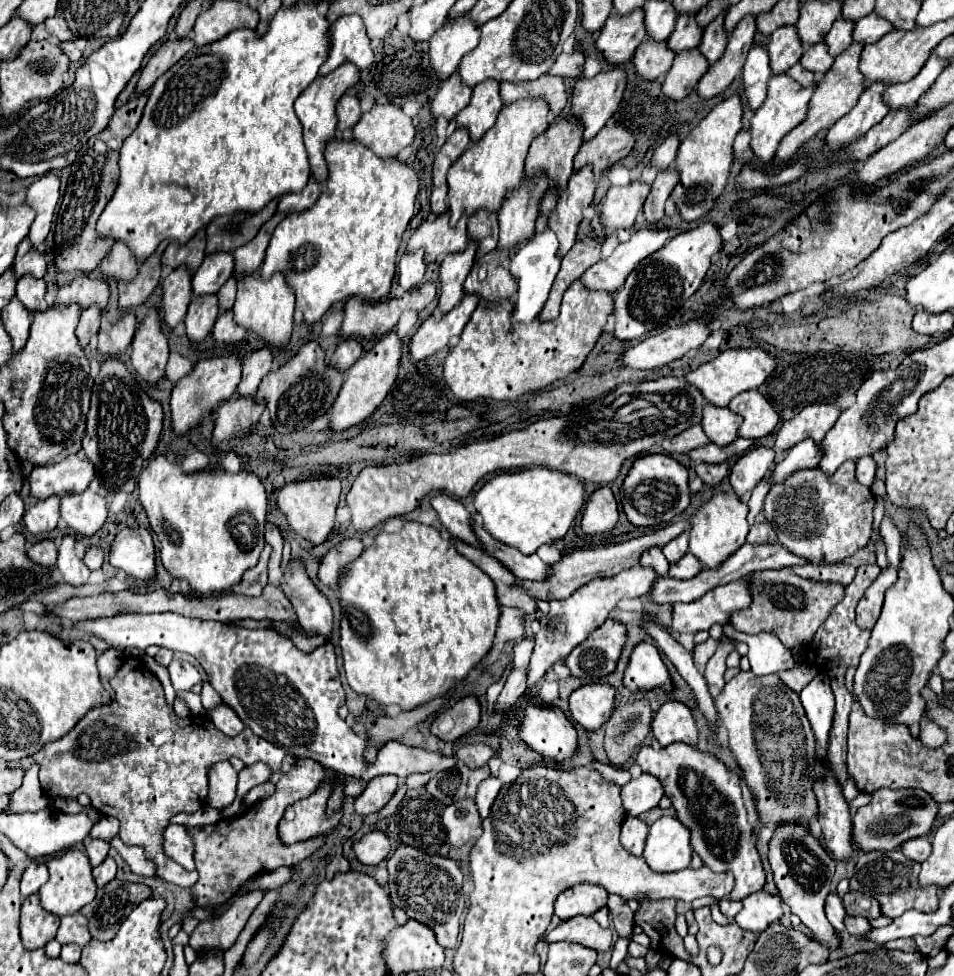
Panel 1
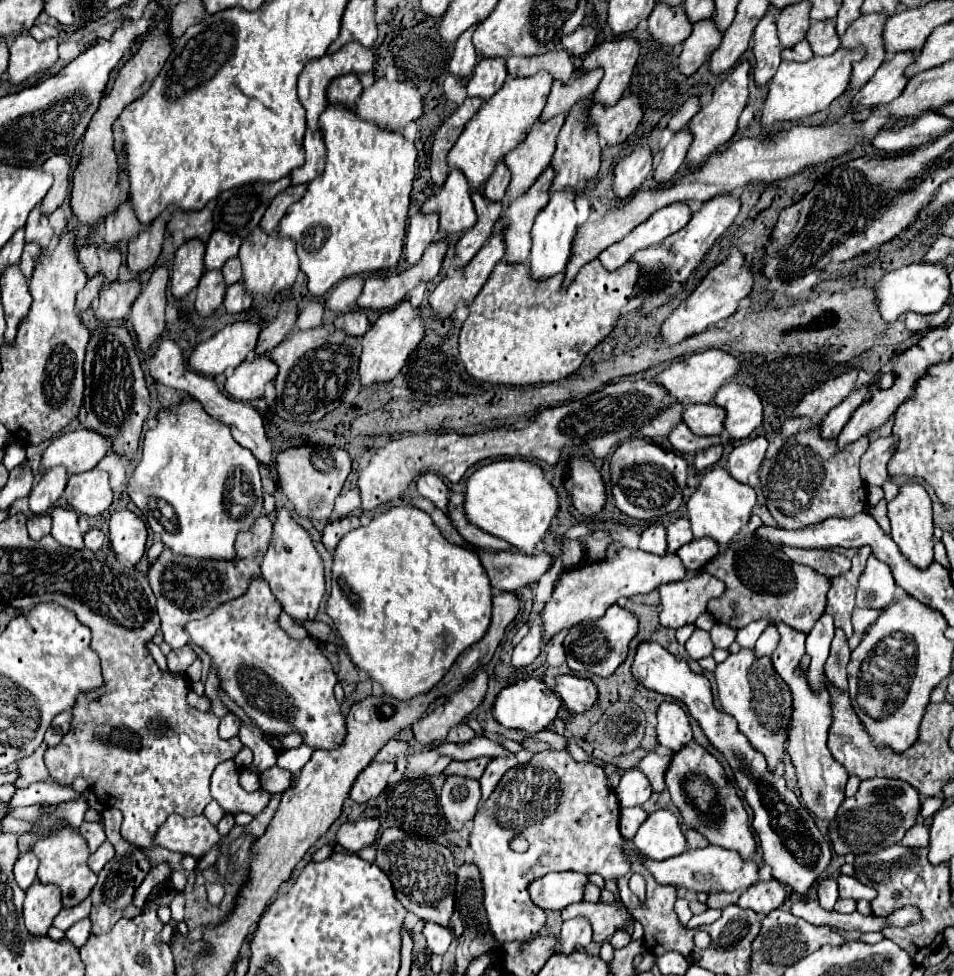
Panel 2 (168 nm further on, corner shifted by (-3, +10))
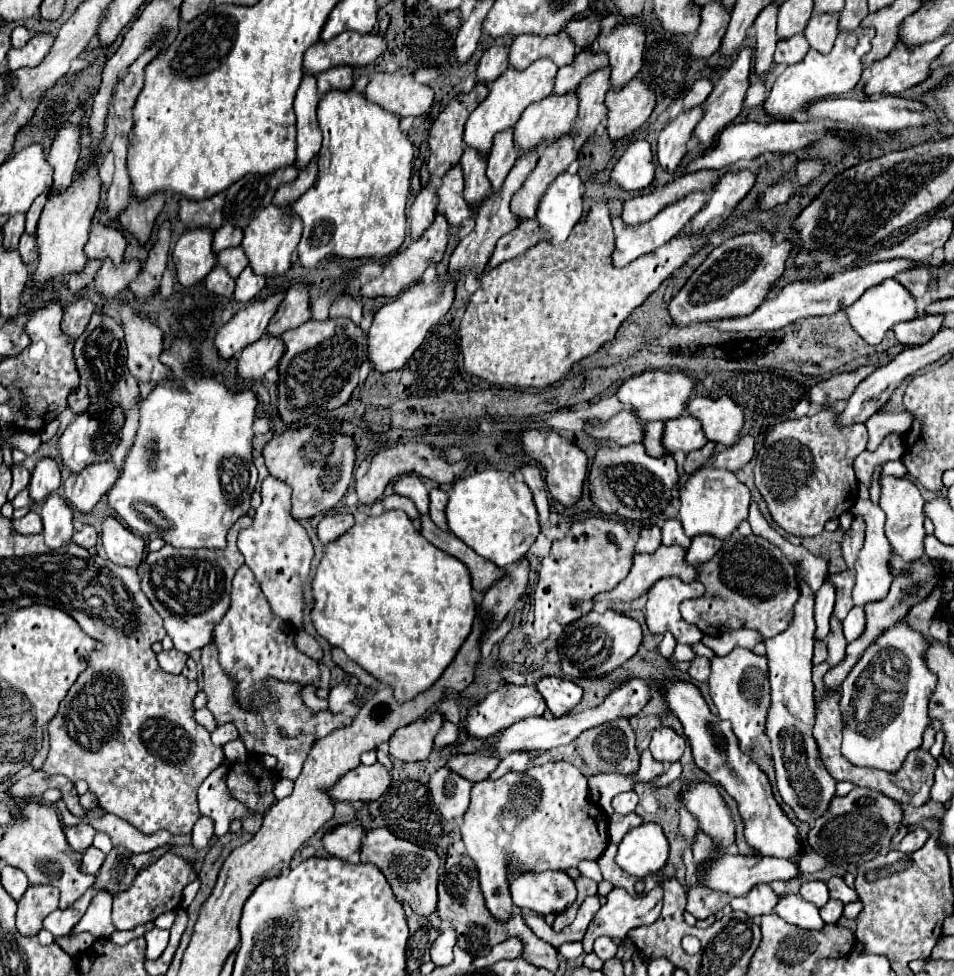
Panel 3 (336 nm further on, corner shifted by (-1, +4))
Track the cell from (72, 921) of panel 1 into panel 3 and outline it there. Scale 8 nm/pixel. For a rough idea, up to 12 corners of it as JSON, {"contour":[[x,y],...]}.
{"contour":[[91,887],[73,907],[47,915],[43,929],[55,937],[69,935],[83,917],[91,899]]}

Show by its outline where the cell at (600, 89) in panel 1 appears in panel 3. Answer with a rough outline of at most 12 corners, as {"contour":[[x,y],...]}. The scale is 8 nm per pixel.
{"contour":[[619,25],[591,51],[607,53],[619,91],[641,69],[645,31]]}

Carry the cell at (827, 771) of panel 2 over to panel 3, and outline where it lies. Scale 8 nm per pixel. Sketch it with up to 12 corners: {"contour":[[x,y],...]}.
{"contour":[[813,591],[763,639],[703,637],[717,655],[767,647],[777,789],[809,824],[835,797],[813,737]]}

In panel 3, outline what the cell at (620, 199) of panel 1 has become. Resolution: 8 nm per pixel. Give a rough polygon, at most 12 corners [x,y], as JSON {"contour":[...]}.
{"contour":[[647,141],[627,147],[611,171],[623,191],[651,185],[655,173]]}

